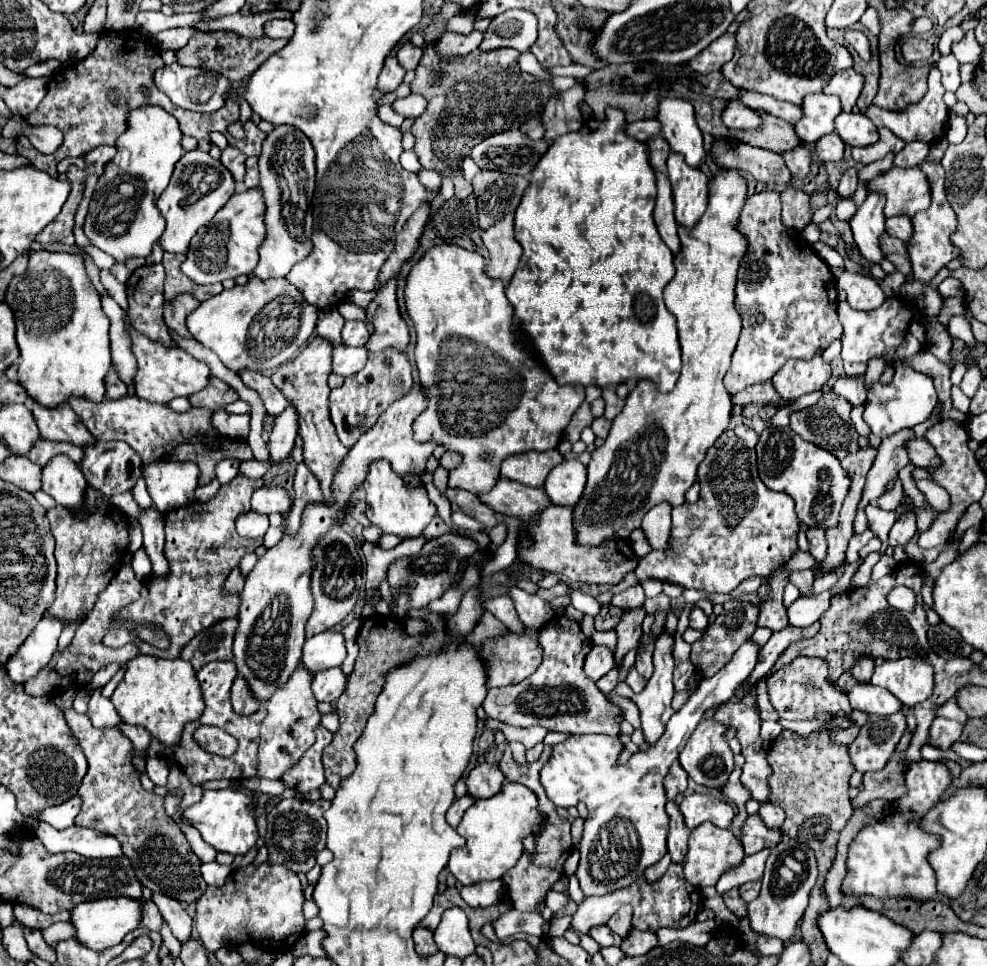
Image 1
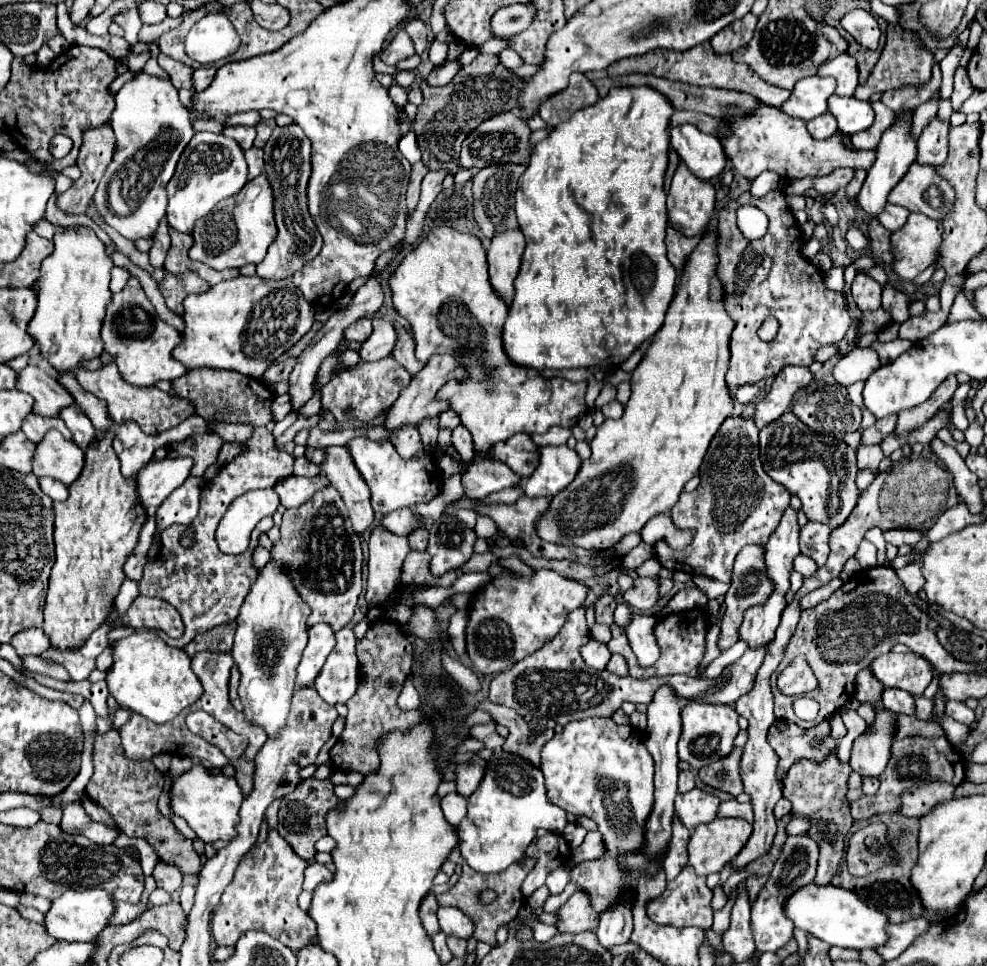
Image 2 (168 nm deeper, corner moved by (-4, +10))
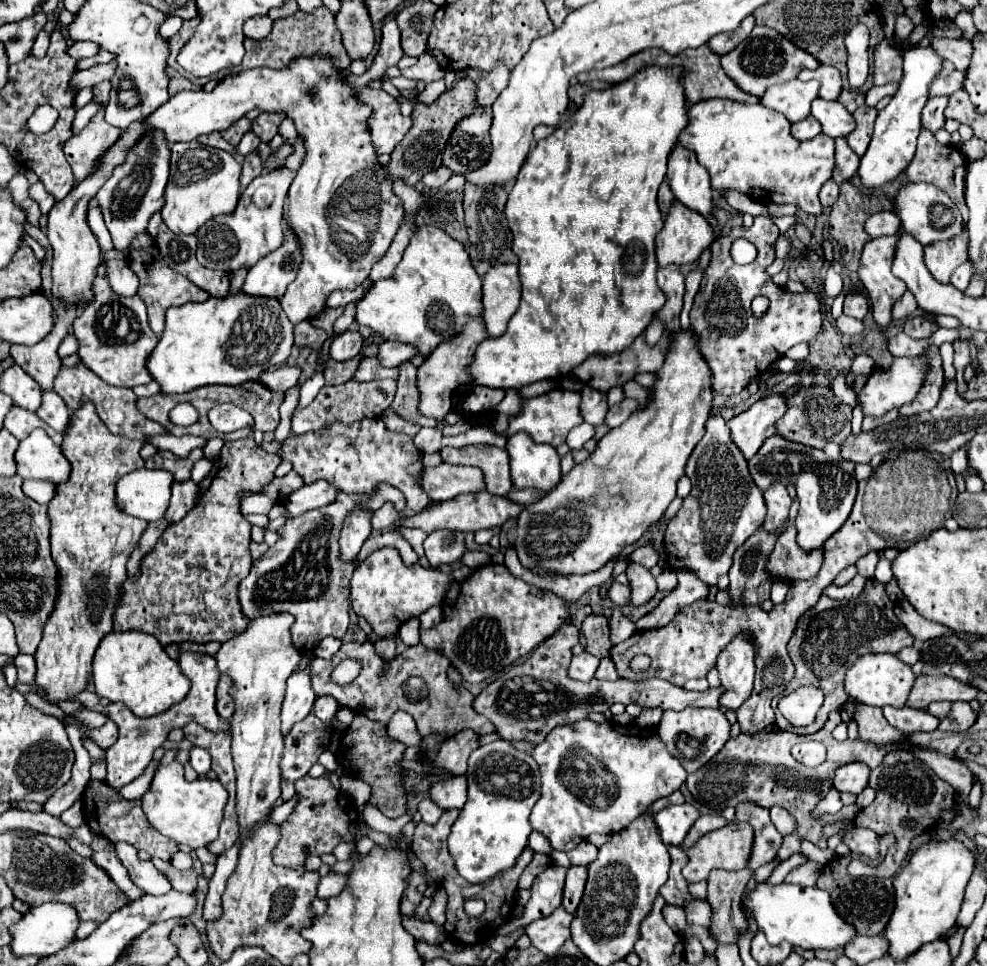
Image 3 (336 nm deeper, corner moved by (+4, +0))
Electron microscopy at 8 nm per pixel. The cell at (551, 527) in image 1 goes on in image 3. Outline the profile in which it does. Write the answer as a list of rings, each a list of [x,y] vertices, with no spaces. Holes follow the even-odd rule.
[[[479,491],[475,495],[459,495],[457,499],[451,499],[451,501],[433,503],[425,511],[403,519],[399,525],[419,527],[425,533],[431,533],[431,531],[437,531],[437,529],[453,529],[453,531],[461,531],[461,533],[475,533],[475,531],[481,531],[481,529],[503,527],[507,523],[507,519],[517,519],[521,515],[521,511],[523,511],[523,505],[517,505],[517,503],[509,501],[507,497],[499,497],[499,495],[491,495],[487,491]]]

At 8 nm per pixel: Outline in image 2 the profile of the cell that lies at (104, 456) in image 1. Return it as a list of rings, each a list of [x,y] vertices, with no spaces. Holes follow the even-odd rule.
[[[77,403],[69,405],[69,407],[63,407],[59,411],[59,417],[65,421],[65,425],[69,427],[69,431],[73,433],[73,441],[85,449],[87,445],[91,445],[91,441],[97,437],[95,433],[95,427],[91,425],[89,417],[79,409]]]

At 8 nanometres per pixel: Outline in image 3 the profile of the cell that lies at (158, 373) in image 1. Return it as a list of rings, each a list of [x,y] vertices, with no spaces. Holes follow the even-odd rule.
[[[93,281],[95,301],[87,305],[87,309],[73,321],[75,337],[79,339],[77,355],[81,361],[97,373],[105,383],[115,387],[137,387],[151,383],[151,375],[147,373],[147,355],[159,343],[159,337],[151,331],[147,309],[139,295],[135,297],[119,297],[111,291],[111,287],[95,287]]]

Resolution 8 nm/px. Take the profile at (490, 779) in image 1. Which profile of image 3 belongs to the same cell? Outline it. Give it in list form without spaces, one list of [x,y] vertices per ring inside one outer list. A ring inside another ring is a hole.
[[[455,775],[447,781],[435,783],[431,789],[431,799],[443,809],[463,809],[467,799],[467,777]]]

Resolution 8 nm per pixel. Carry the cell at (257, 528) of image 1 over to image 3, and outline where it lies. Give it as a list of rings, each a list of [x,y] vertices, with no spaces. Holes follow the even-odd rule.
[[[255,493],[241,501],[241,511],[243,511],[243,515],[253,515],[253,513],[267,515],[273,505],[275,505],[273,499],[267,499],[267,495],[263,495],[263,493]]]

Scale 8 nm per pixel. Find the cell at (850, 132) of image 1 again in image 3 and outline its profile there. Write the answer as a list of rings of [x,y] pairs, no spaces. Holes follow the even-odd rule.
[[[815,99],[811,105],[811,115],[823,125],[823,133],[833,139],[847,137],[855,129],[853,115],[839,101]]]

